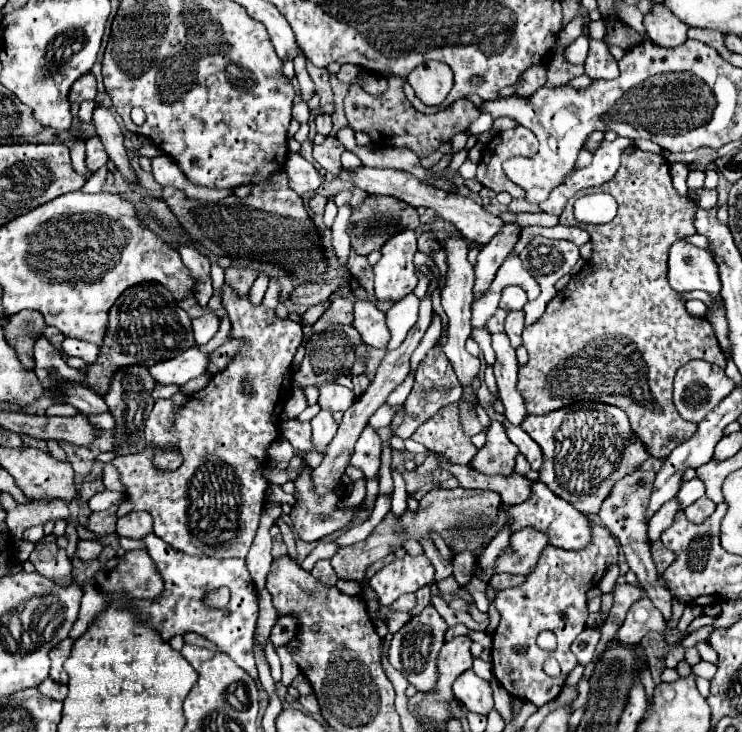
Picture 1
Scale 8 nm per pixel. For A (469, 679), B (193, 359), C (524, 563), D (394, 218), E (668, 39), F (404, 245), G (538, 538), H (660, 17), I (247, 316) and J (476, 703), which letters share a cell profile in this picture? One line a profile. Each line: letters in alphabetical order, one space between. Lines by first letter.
A J
B
C G
D
E H
F
I

